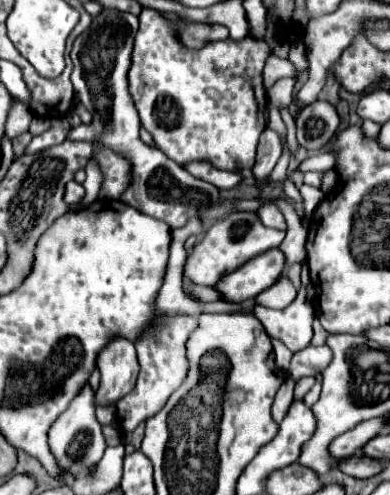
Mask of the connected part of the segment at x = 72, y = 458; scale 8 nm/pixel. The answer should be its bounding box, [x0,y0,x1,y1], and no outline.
[49,383,105,475]

